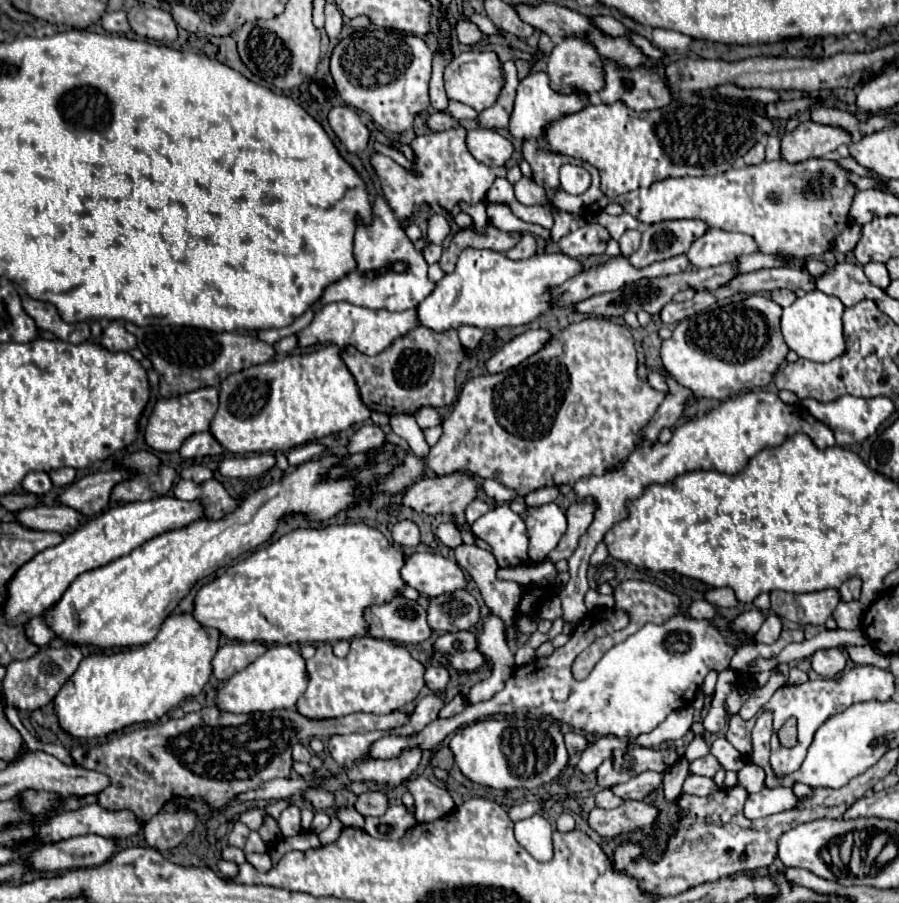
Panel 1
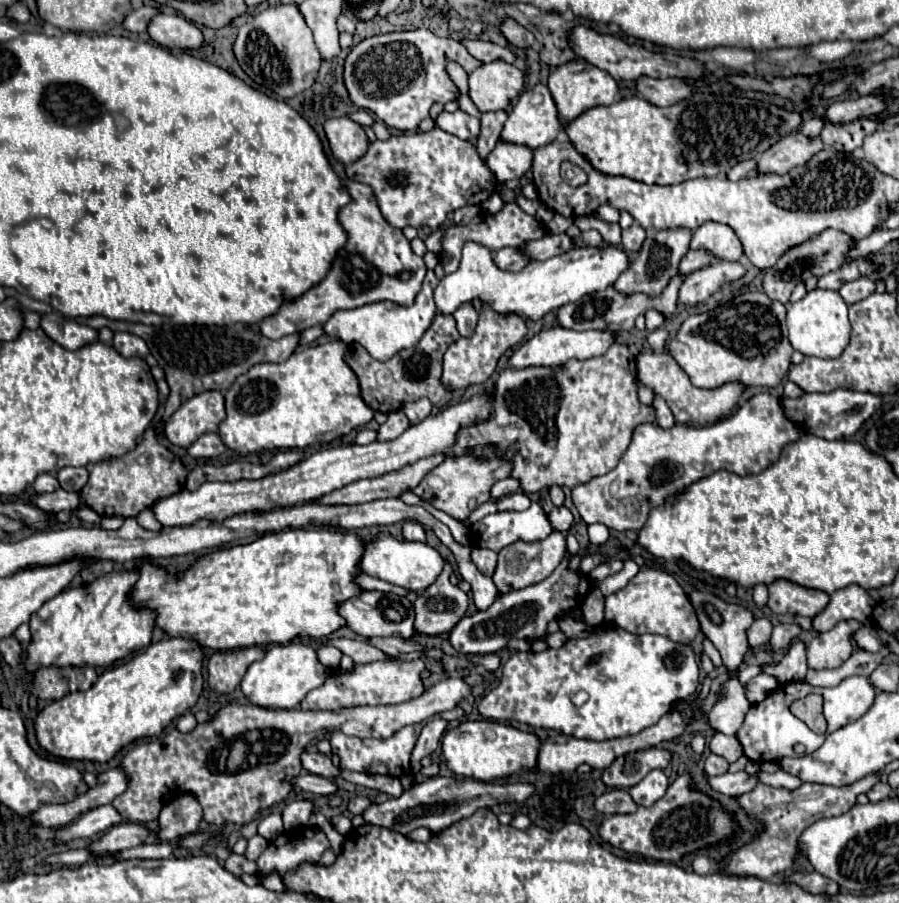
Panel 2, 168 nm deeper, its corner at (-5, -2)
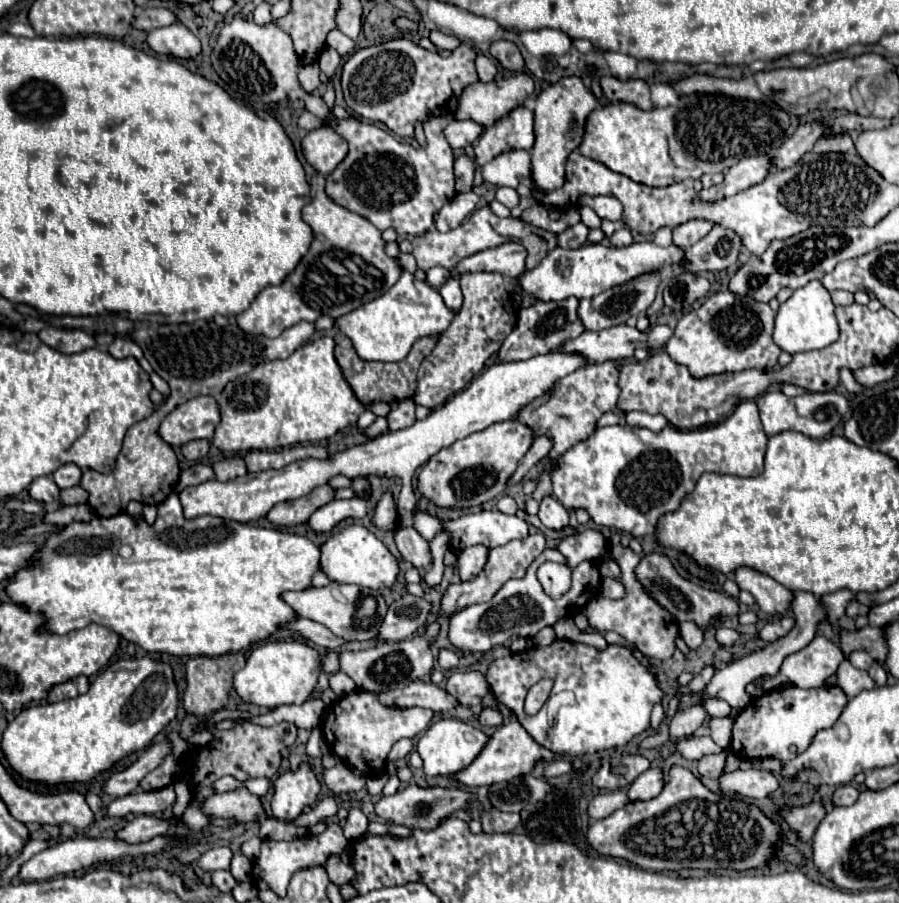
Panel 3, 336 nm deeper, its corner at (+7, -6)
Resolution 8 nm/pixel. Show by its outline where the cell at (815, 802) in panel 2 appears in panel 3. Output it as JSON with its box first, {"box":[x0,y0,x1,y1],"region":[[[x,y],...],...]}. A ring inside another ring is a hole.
{"box":[779,800,825,842],"region":[[[821,800],[803,804],[803,806],[783,804],[781,810],[779,810],[779,816],[789,824],[789,828],[799,836],[801,842],[809,842],[817,824],[825,816],[825,806],[823,806]]]}

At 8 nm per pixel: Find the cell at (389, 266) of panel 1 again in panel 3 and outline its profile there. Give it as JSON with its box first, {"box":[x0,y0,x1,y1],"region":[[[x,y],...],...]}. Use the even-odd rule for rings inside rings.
{"box":[237,174,403,338],"region":[[[315,174],[309,184],[313,202],[303,208],[303,220],[313,228],[315,240],[309,254],[283,284],[261,290],[249,310],[237,316],[239,326],[249,334],[277,338],[285,328],[303,320],[315,322],[319,316],[339,318],[353,308],[383,296],[401,278],[403,268],[397,258],[385,254],[381,232],[363,216],[333,202],[325,192],[325,178],[321,174]]]}

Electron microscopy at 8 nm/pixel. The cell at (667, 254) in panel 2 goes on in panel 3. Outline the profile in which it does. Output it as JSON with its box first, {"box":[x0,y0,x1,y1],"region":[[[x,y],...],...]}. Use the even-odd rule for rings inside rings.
{"box":[579,272,661,330],"region":[[[647,272],[647,274],[641,274],[625,284],[619,284],[619,286],[605,290],[603,294],[595,296],[593,300],[581,300],[579,312],[581,312],[581,320],[583,320],[585,328],[587,330],[603,330],[603,328],[611,328],[617,324],[625,324],[625,320],[629,316],[639,316],[641,312],[645,312],[653,304],[657,290],[659,290],[659,284],[661,284],[661,274]]]}

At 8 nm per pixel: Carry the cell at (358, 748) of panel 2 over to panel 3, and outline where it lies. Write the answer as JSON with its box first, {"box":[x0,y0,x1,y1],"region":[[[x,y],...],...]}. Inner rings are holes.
{"box":[321,692,433,778],"region":[[[353,692],[329,706],[321,730],[327,744],[341,760],[345,760],[365,778],[375,778],[385,770],[385,762],[391,746],[405,734],[419,734],[427,730],[431,720],[433,720],[433,710],[385,708],[383,704],[377,704],[377,700],[373,700],[371,692]]]}

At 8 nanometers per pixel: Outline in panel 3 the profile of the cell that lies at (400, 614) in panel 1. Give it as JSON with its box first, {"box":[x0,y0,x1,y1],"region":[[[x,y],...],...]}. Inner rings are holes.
{"box":[283,582,387,640],"region":[[[331,582],[329,586],[323,588],[307,588],[307,590],[299,590],[299,592],[285,592],[283,600],[303,618],[315,620],[323,626],[327,626],[333,634],[337,634],[343,640],[373,640],[375,636],[379,636],[379,628],[383,624],[383,618],[387,614],[387,604],[383,600],[383,596],[377,590],[369,590],[369,588],[361,588],[357,584],[339,584],[339,582]],[[371,596],[377,600],[377,612],[371,618],[365,618],[363,622],[357,622],[357,610],[359,610],[359,600]]]}

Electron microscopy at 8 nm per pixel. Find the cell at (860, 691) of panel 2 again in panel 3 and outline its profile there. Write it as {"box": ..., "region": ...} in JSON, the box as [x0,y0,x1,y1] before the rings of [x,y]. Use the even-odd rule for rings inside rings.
{"box":[731,686,849,760],"region":[[[821,686],[821,688],[791,688],[791,692],[771,690],[763,696],[753,698],[735,718],[731,752],[739,760],[791,760],[793,756],[807,750],[813,736],[819,730],[831,728],[841,712],[845,710],[849,698],[839,686]],[[791,704],[791,708],[787,708]]]}

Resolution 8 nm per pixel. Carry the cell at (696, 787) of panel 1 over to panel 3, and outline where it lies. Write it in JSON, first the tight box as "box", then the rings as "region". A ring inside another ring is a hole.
{"box":[719,770,779,798],"region":[[[735,770],[731,774],[723,774],[719,778],[719,788],[725,794],[739,794],[745,798],[765,798],[773,790],[777,790],[779,780],[771,772],[763,770]]]}

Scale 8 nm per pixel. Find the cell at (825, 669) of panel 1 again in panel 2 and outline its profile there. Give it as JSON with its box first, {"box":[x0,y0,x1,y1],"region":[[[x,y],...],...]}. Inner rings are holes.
{"box":[807,622,859,670],"region":[[[839,622],[833,630],[815,634],[807,650],[807,664],[813,670],[839,668],[851,656],[851,634],[859,629],[859,622]]]}

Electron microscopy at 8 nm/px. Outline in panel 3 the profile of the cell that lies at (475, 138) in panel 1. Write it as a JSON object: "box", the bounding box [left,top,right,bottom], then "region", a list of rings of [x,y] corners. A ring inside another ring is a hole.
{"box":[483,150,531,188],"region":[[[509,150],[501,156],[495,156],[489,160],[483,168],[485,182],[491,182],[495,186],[511,186],[517,188],[517,184],[529,176],[531,172],[531,156],[529,152],[521,150]]]}

